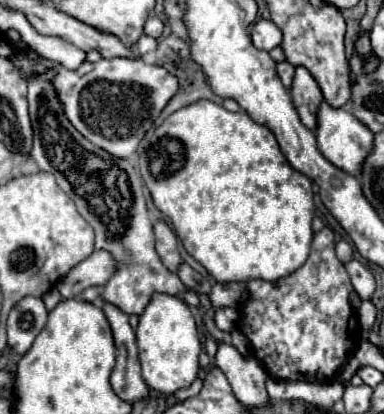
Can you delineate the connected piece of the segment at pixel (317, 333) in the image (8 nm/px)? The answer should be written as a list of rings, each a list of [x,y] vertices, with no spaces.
[[[323,227],[319,233],[313,235],[311,253],[303,267],[295,273],[281,277],[277,281],[249,281],[247,283],[249,299],[243,305],[243,335],[251,341],[253,355],[257,361],[265,365],[271,377],[287,379],[287,381],[323,381],[319,377],[321,365],[343,365],[349,357],[349,349],[355,349],[359,337],[359,321],[357,313],[349,303],[349,293],[353,291],[351,279],[345,271],[345,265],[335,257],[335,237],[329,227]]]

